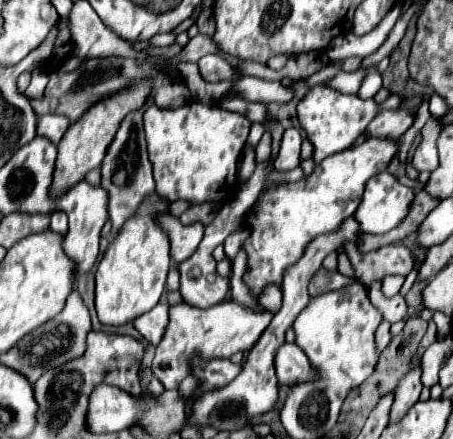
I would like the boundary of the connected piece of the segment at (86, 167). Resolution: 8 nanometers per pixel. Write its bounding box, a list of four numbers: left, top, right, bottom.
[50,81,152,199]

